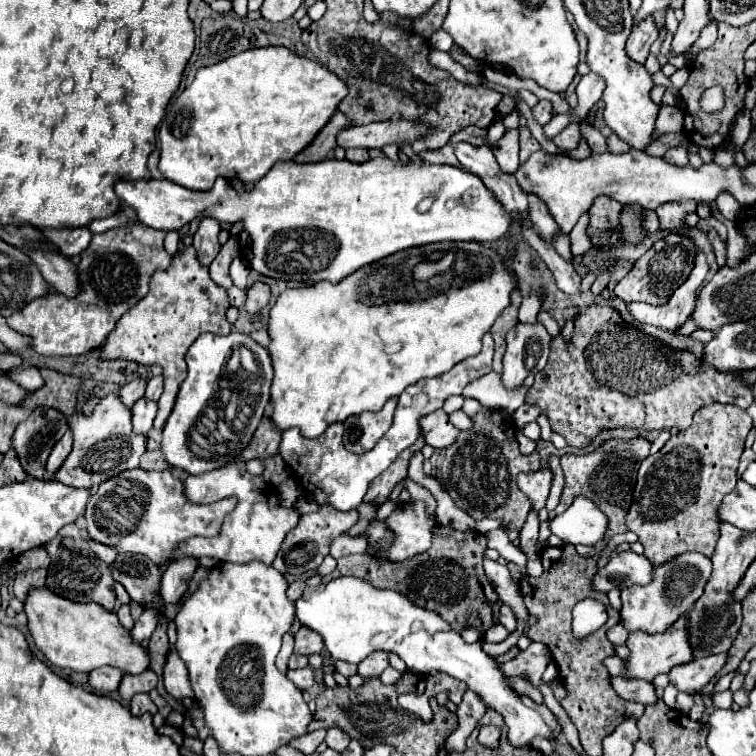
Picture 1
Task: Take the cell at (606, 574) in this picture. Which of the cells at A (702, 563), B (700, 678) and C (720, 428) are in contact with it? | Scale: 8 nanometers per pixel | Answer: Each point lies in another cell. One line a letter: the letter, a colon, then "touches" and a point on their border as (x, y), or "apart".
A: touches (641, 584)
B: apart
C: touches (648, 559)

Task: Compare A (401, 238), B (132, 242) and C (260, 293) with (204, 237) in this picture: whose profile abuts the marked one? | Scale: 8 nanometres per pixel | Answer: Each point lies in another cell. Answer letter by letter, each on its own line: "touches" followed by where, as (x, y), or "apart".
A: touches (212, 218)
B: apart
C: apart

